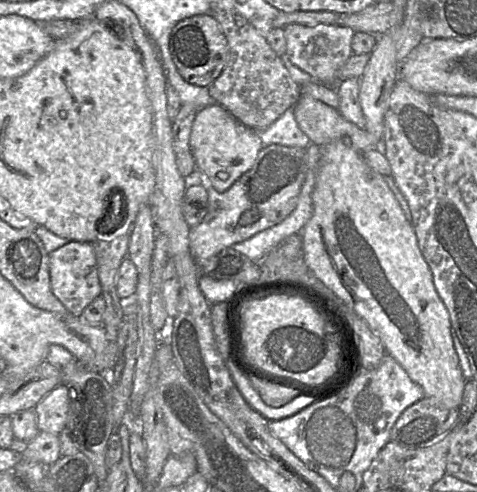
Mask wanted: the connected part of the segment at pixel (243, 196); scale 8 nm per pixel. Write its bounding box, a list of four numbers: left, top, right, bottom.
[184,144,305,260]

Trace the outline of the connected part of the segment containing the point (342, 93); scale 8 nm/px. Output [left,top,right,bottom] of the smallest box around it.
[335,79,366,129]

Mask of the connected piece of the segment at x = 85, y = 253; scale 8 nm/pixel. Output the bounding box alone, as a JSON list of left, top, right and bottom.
[49,241,102,317]

